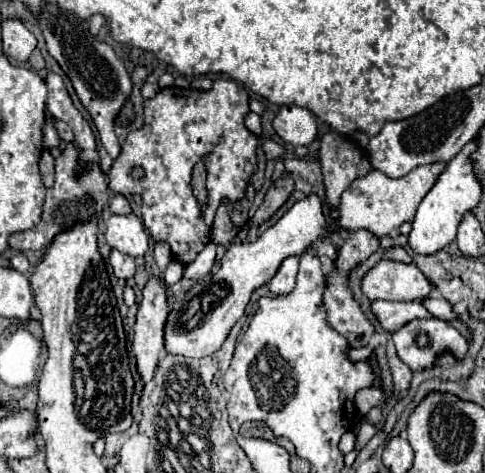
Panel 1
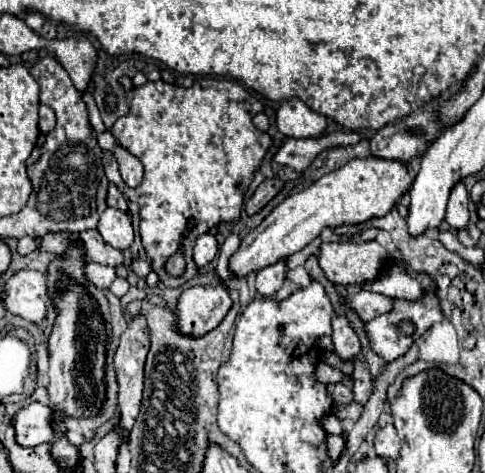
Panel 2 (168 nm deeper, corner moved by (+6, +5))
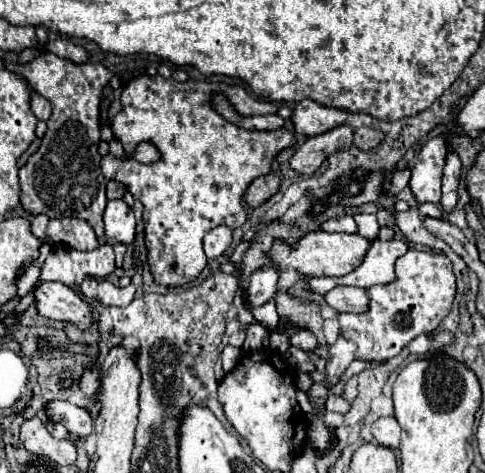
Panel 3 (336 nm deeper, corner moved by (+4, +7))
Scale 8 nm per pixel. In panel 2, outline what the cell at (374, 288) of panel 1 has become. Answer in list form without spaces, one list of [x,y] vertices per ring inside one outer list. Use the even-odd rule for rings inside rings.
[[[331,242],[319,248],[319,264],[325,276],[333,284],[343,286],[361,286],[365,282],[373,282],[377,274],[381,274],[381,266],[385,266],[385,258],[397,258],[403,266],[401,252],[389,252],[383,246],[373,242]]]

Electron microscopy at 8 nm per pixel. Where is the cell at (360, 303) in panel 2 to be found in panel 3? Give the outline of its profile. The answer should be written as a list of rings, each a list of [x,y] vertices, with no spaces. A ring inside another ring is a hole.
[[[339,286],[333,288],[331,292],[325,294],[325,302],[335,308],[337,312],[353,312],[353,314],[361,314],[367,310],[369,304],[369,296],[363,288],[355,288],[355,286]]]

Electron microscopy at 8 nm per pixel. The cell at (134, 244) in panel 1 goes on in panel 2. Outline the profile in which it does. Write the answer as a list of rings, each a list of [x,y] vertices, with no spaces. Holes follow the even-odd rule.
[[[107,208],[101,214],[97,230],[103,236],[103,240],[117,250],[127,250],[133,244],[131,218],[127,216],[127,212],[121,212],[117,208]]]

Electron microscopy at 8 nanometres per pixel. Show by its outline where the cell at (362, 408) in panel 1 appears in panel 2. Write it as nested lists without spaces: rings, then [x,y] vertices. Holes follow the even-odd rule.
[[[319,364],[319,368],[317,368],[317,380],[329,384],[329,382],[345,382],[345,380],[349,380],[349,376],[343,374],[341,370],[331,368],[329,364]]]

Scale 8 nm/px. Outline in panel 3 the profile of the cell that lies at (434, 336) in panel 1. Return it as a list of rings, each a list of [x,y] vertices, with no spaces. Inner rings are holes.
[[[407,250],[405,256],[401,256],[395,262],[395,280],[391,284],[383,286],[371,286],[367,288],[369,294],[369,308],[363,314],[339,314],[339,326],[341,326],[341,336],[347,340],[353,340],[357,344],[355,356],[361,360],[375,360],[375,362],[385,362],[393,356],[397,356],[415,336],[419,334],[431,334],[441,320],[449,314],[451,304],[455,300],[457,284],[455,284],[455,274],[453,274],[453,264],[447,256],[441,252],[427,252],[427,250]]]

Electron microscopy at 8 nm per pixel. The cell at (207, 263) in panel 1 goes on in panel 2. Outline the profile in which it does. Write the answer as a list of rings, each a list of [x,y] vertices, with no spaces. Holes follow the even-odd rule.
[[[203,234],[203,236],[197,238],[197,242],[193,246],[193,260],[199,268],[203,268],[217,256],[217,252],[219,252],[219,246],[217,246],[215,236]]]

